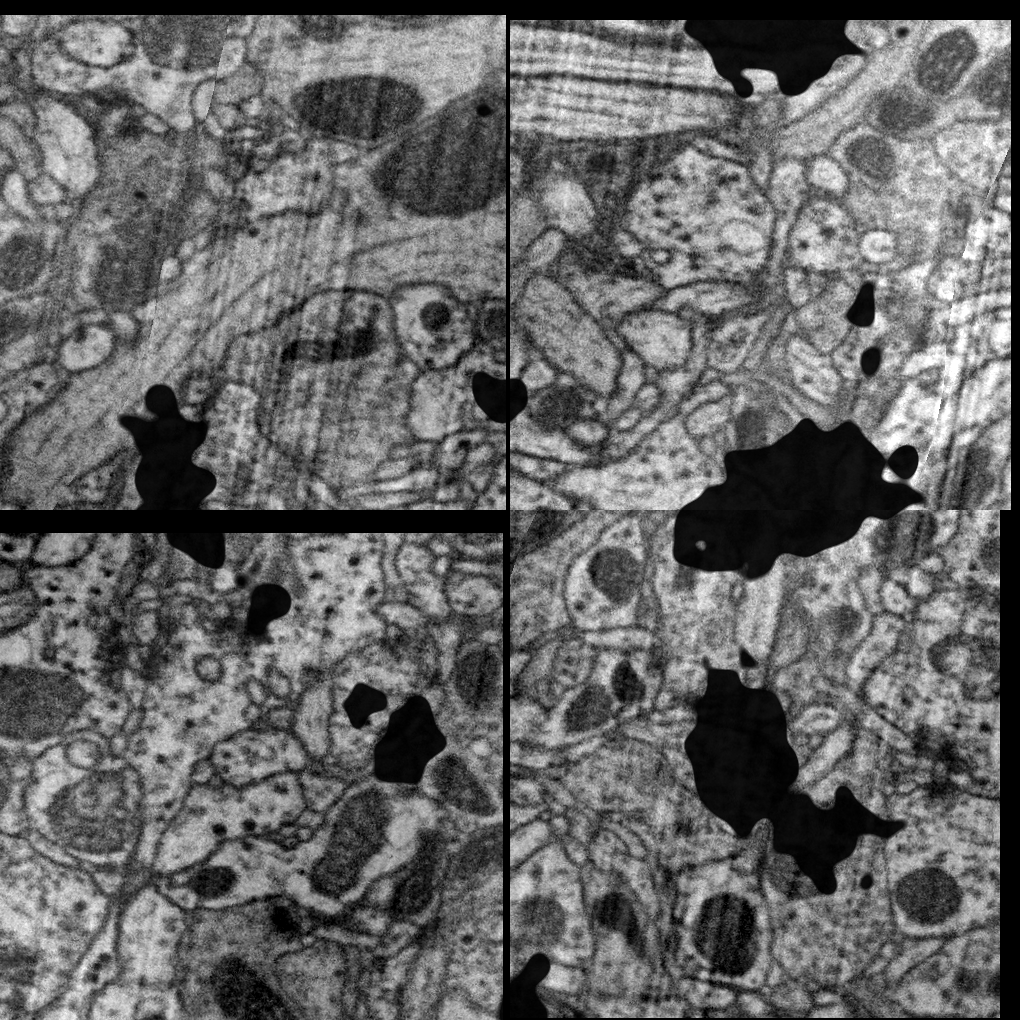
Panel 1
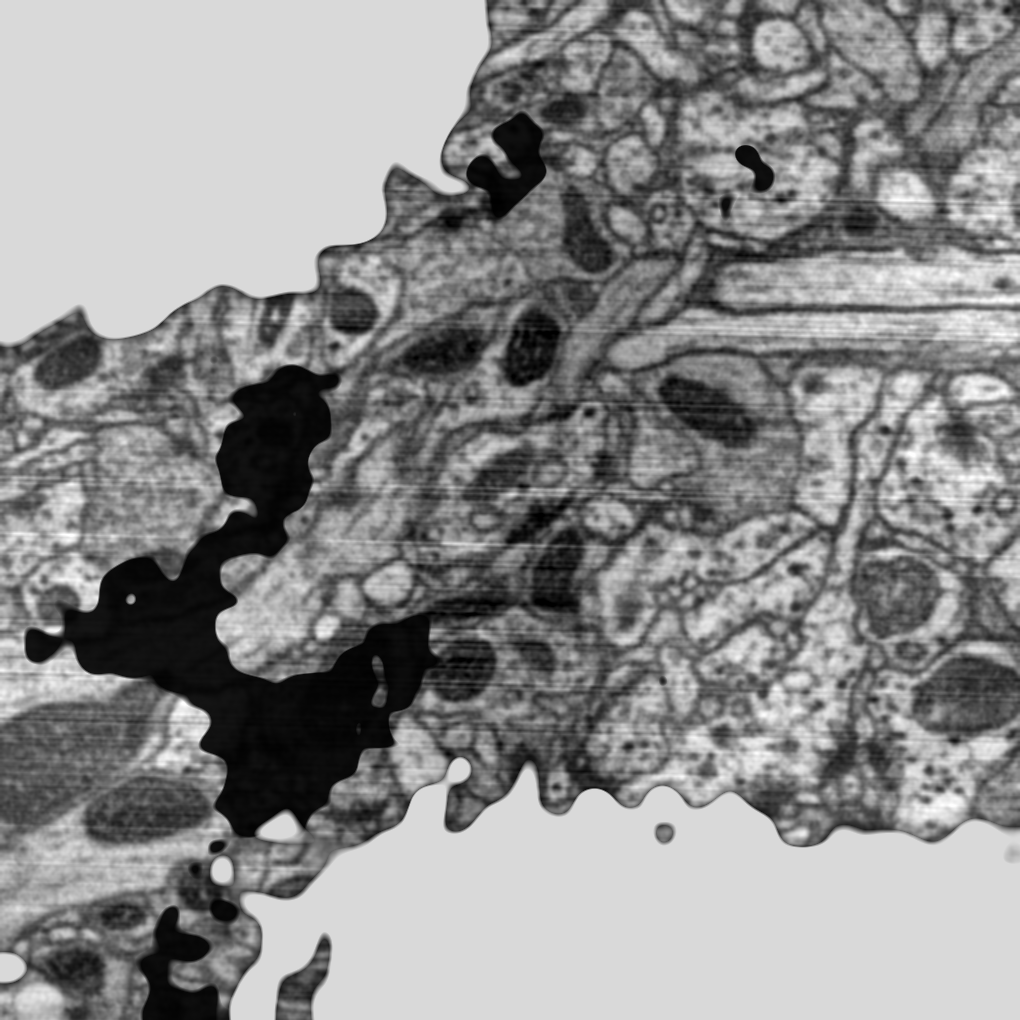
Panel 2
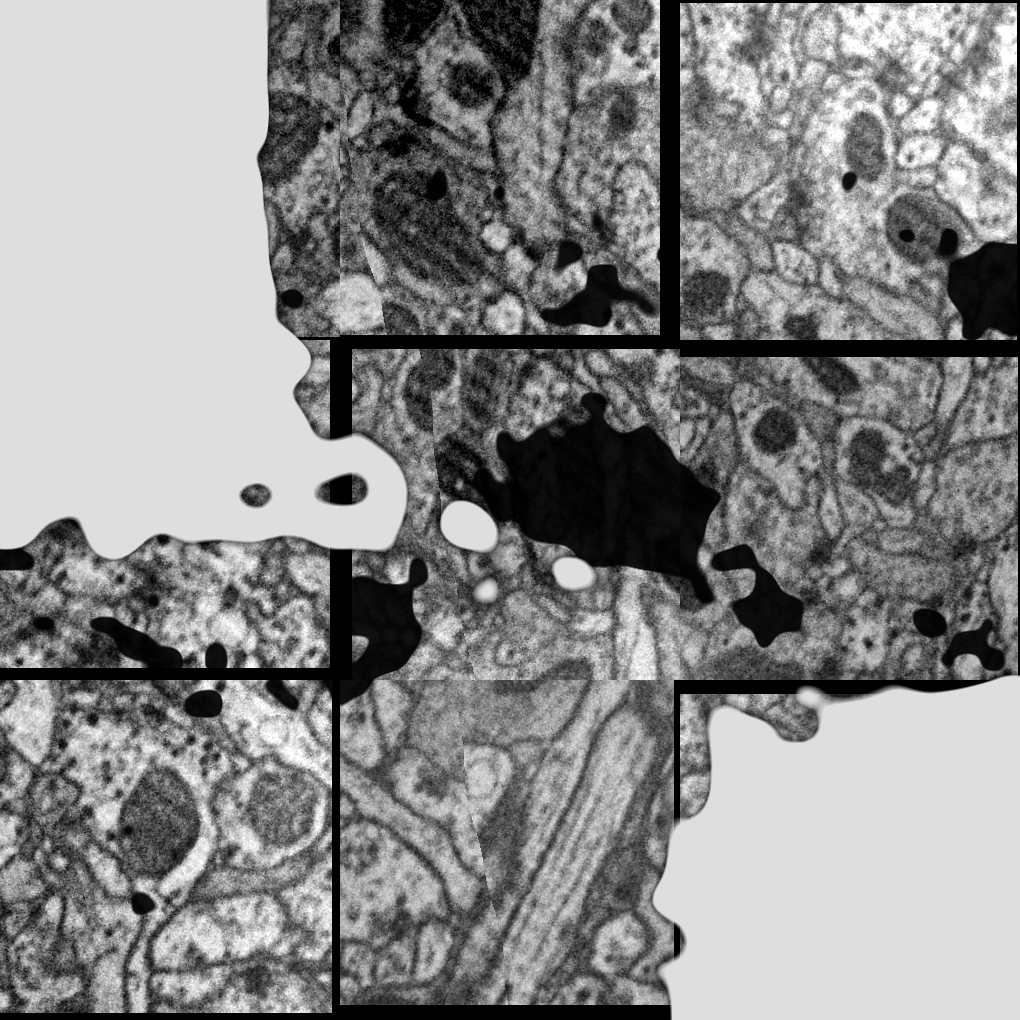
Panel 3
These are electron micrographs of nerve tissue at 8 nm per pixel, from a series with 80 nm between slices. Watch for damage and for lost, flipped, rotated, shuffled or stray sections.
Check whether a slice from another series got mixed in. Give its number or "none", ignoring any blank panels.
none

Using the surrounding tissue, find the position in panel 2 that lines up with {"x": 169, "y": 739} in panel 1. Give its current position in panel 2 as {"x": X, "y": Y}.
{"x": 826, "y": 675}

